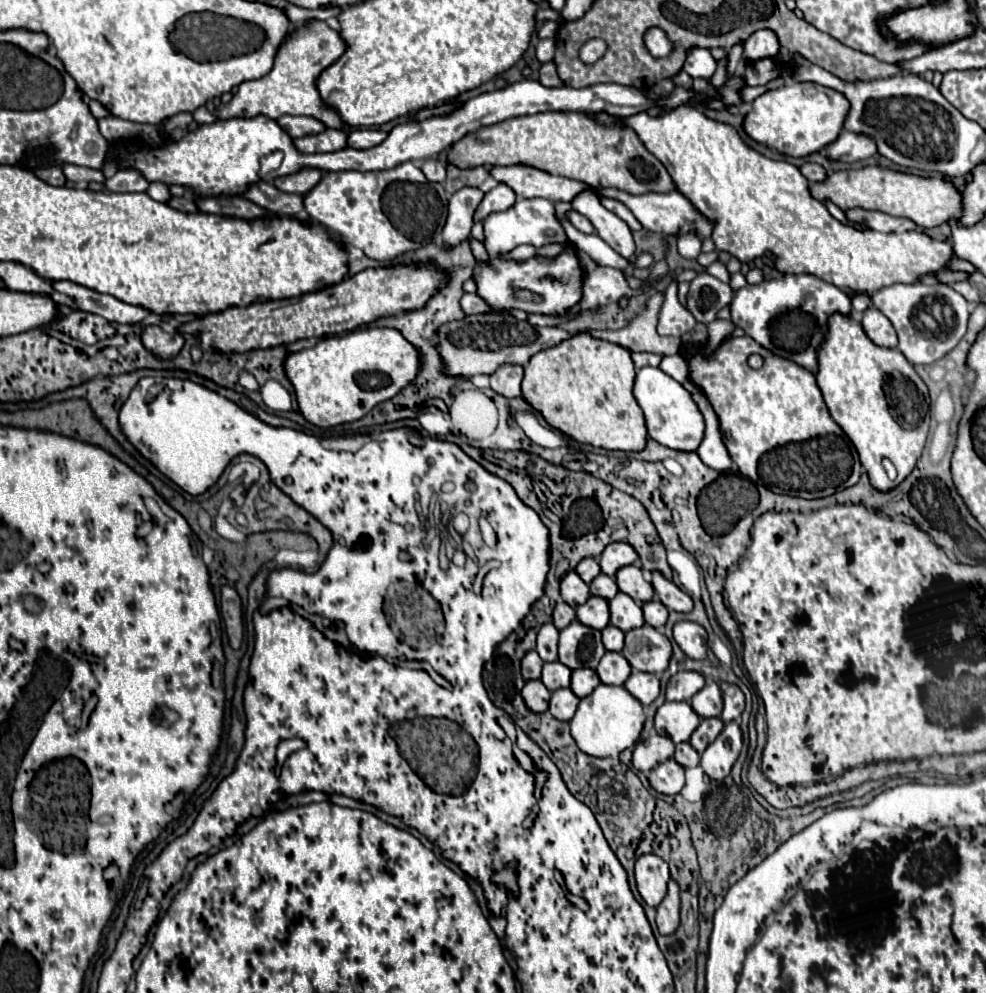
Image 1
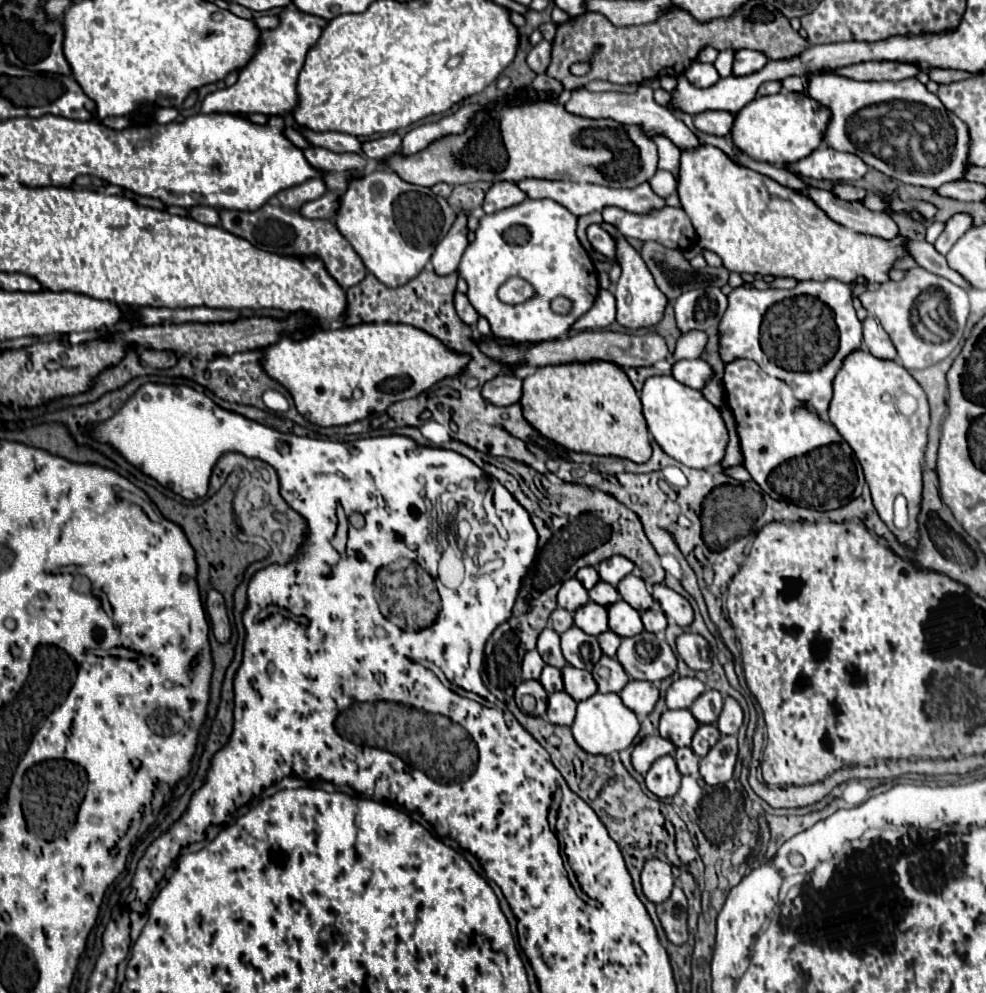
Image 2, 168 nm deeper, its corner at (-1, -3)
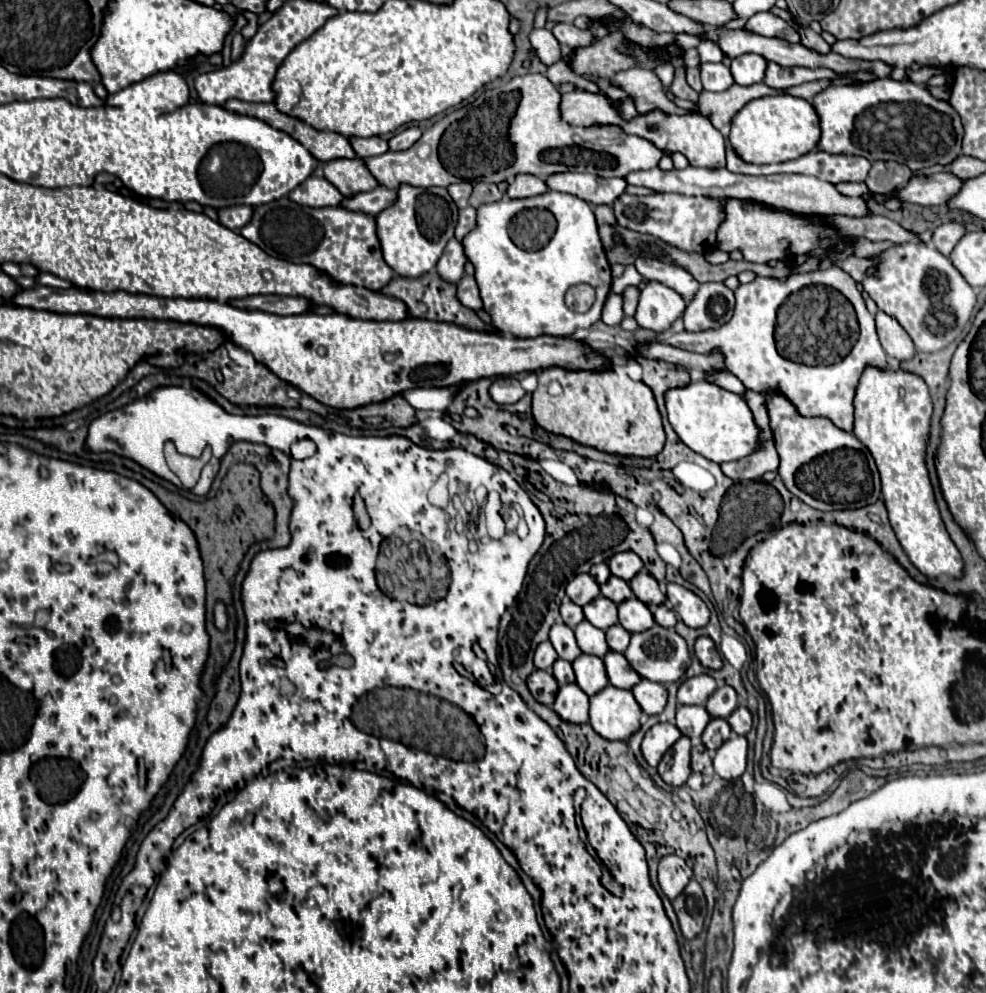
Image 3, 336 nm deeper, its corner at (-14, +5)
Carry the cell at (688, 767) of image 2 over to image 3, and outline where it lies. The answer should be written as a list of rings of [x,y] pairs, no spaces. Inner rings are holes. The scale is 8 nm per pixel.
[[[698,744],[692,748],[692,772],[704,772],[712,766],[712,758],[704,744]]]

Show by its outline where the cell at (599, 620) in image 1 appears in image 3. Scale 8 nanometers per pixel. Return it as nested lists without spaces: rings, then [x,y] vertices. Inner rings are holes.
[[[598,596],[590,604],[586,604],[584,614],[586,614],[586,620],[600,630],[608,630],[610,626],[618,624],[616,604],[612,600],[606,600],[604,596]]]

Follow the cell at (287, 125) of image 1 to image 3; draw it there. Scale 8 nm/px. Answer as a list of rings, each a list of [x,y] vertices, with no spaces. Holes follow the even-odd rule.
[[[372,136],[372,138],[350,138],[350,144],[352,144],[354,152],[360,158],[380,156],[380,154],[388,152],[388,140],[380,138],[380,136]]]

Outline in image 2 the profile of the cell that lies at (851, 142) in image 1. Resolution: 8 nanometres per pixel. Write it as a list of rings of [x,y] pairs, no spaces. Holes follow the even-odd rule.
[[[821,144],[813,154],[795,164],[789,164],[787,168],[791,172],[801,172],[803,176],[817,180],[849,182],[849,180],[859,180],[869,166],[857,154],[839,152]]]

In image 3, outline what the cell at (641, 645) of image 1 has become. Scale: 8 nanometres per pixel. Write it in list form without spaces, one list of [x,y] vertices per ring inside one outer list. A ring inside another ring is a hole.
[[[654,624],[650,630],[632,634],[630,646],[624,652],[624,656],[628,664],[638,672],[640,678],[646,678],[658,684],[670,684],[670,682],[680,680],[690,666],[690,652],[688,652],[686,640],[678,636],[674,628],[662,628],[658,624]]]

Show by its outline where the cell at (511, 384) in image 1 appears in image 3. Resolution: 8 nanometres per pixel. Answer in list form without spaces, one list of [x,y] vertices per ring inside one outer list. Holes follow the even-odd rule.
[[[502,376],[496,378],[490,386],[490,396],[496,404],[514,404],[518,402],[526,392],[522,390],[520,382],[512,376]]]

